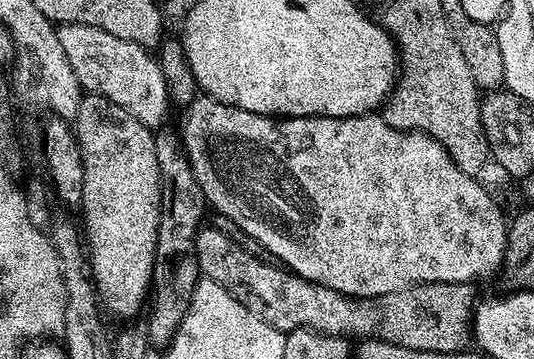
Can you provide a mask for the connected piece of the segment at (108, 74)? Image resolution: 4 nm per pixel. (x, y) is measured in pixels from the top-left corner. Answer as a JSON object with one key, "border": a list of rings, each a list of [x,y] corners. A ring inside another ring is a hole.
{"border":[[[62,24],[56,31],[67,62],[75,71],[76,80],[82,89],[89,94],[101,95],[114,104],[121,100],[121,88],[125,88],[129,80],[137,80],[137,76],[145,76],[149,68],[158,66],[156,57],[141,44],[116,38],[101,28],[82,24]]]}

